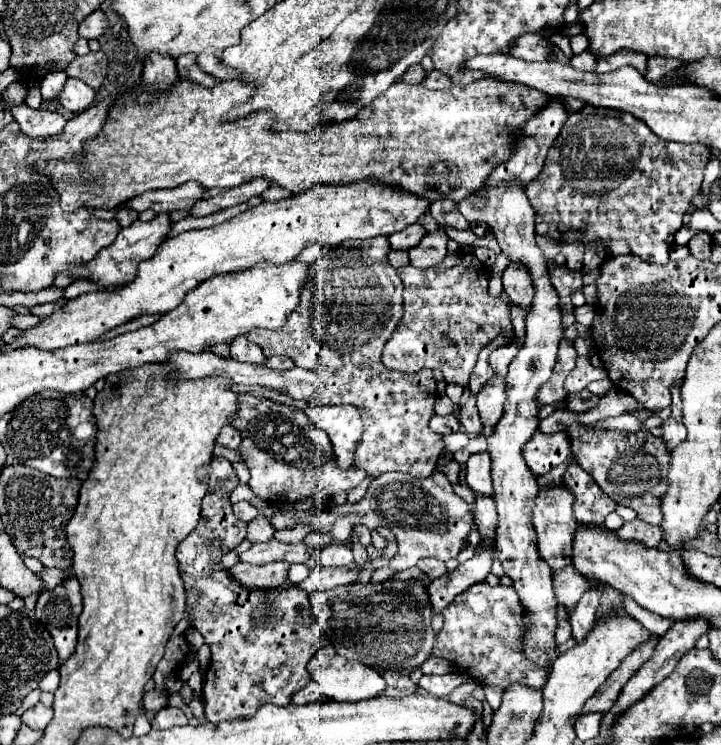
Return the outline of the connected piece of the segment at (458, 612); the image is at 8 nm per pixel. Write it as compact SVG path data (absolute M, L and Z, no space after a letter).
M476 583L458 594L442 616L444 626L436 634L432 658L444 658L456 664L464 676L476 678L484 686L496 684L504 690L512 682L524 682L526 686L544 688L550 668L544 672L538 670L520 650L520 630L524 630L524 626L520 626L519 596L513 586Z

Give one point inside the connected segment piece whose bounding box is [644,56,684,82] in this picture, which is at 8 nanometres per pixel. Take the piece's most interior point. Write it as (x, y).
(657, 67)

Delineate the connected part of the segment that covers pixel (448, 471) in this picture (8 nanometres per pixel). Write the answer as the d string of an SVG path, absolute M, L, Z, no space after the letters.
M450 460L448 464L444 464L444 466L438 466L436 470L444 472L444 474L450 478L450 482L452 482L452 484L454 484L454 482L458 482L458 476L460 476L460 464L458 464L458 462Z

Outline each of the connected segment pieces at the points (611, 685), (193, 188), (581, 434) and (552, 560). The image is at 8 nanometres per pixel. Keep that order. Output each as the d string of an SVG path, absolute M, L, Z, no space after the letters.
M652 634L650 640L642 642L636 650L632 650L632 652L620 662L620 666L610 674L610 678L600 686L600 690L596 690L596 694L586 702L584 714L586 714L586 712L592 712L592 710L602 710L602 714L604 714L604 712L608 712L608 710L614 706L614 702L618 700L618 696L620 696L624 684L626 684L626 682L636 674L636 670L640 670L642 664L652 656L652 652L654 652L654 648L656 648L656 644L658 644L658 638L660 638L658 634Z
M186 182L184 186L170 188L170 190L156 190L156 192L144 192L136 196L132 202L126 202L124 206L136 212L144 212L152 208L154 212L176 212L176 210L190 210L198 200L202 200L206 194L206 188L198 182Z
M572 422L566 428L566 434L570 438L574 460L580 462L580 466L594 478L604 494L622 506L634 508L638 518L644 522L662 522L660 498L668 486L670 452L660 436L654 436L648 430L600 430L582 422Z
M564 488L540 490L540 496L536 498L532 522L534 522L534 530L538 534L536 548L538 548L540 556L546 560L546 564L552 570L560 570L560 568L572 564L572 534L576 532L576 518L572 514L572 496Z

